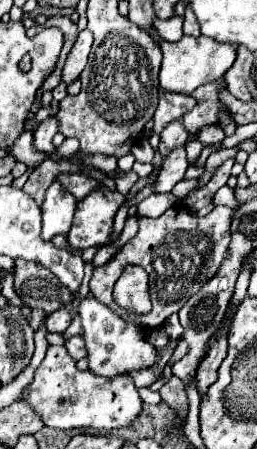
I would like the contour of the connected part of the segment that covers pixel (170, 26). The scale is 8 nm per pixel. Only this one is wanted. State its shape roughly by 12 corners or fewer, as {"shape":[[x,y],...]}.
{"shape":[[182,18],[152,20],[164,40],[182,38]]}

